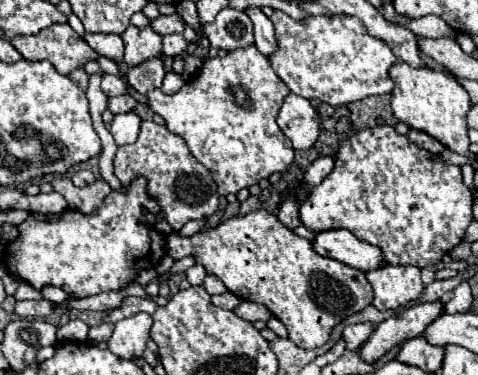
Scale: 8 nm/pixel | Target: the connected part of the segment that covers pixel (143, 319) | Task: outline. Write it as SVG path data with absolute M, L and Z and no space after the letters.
M137 313L133 317L121 319L109 339L109 349L121 359L137 359L143 355L149 331L153 327L153 317L149 313Z

